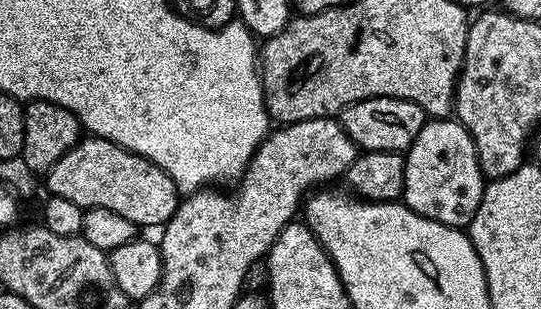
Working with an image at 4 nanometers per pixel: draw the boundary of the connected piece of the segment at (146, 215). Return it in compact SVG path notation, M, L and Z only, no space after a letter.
M86 135L77 145L45 174L46 193L52 197L69 199L81 209L108 207L124 219L132 219L135 227L165 226L178 210L180 194L176 183L163 169L156 167L139 153L128 151L103 137Z

